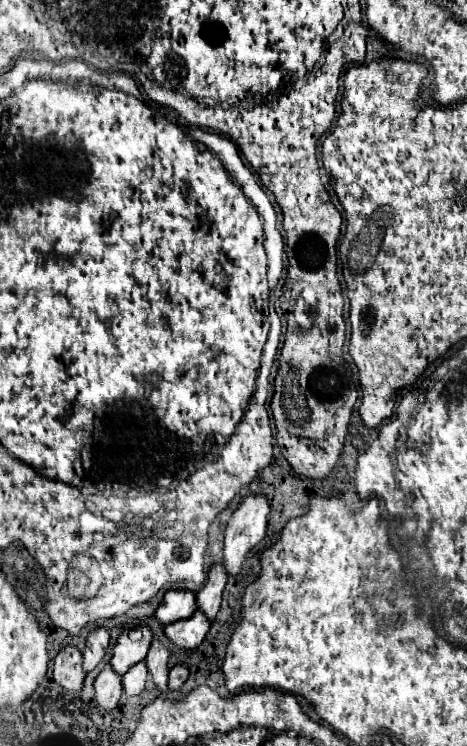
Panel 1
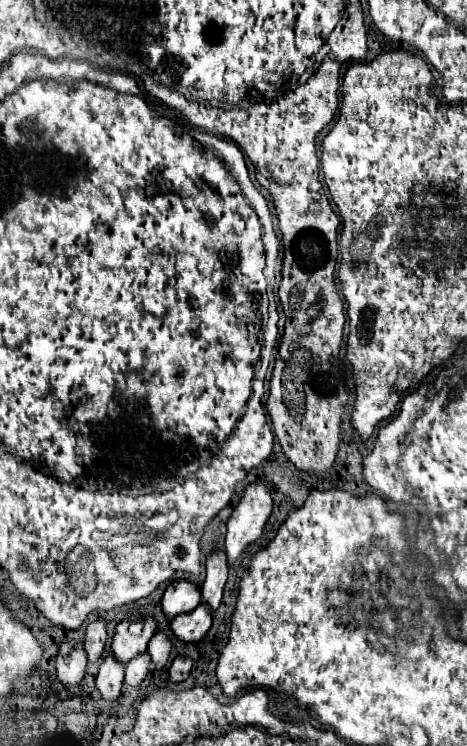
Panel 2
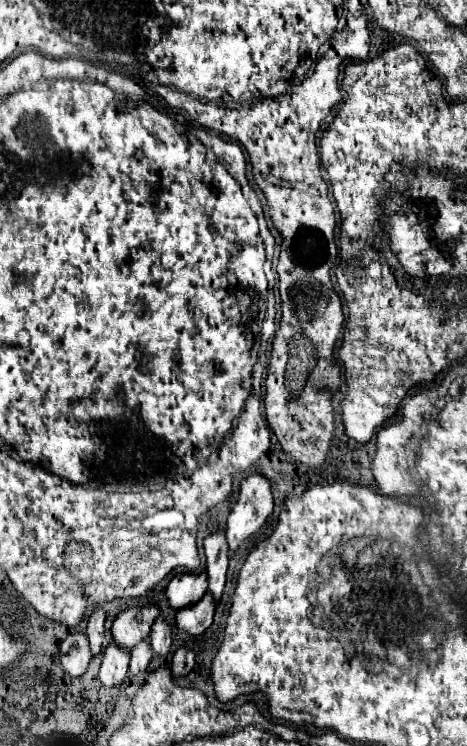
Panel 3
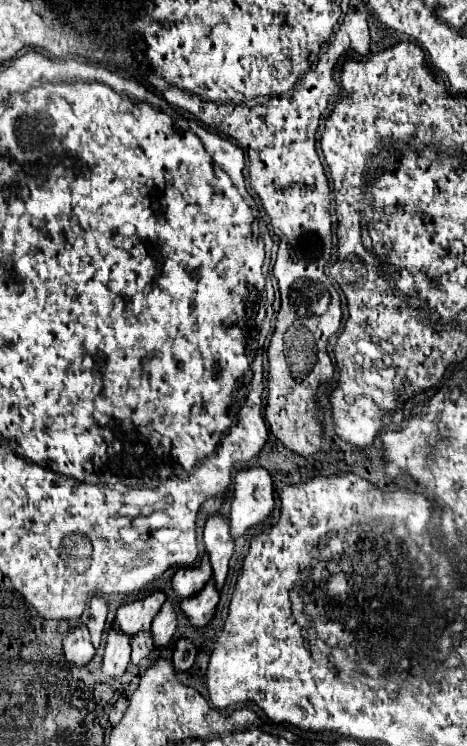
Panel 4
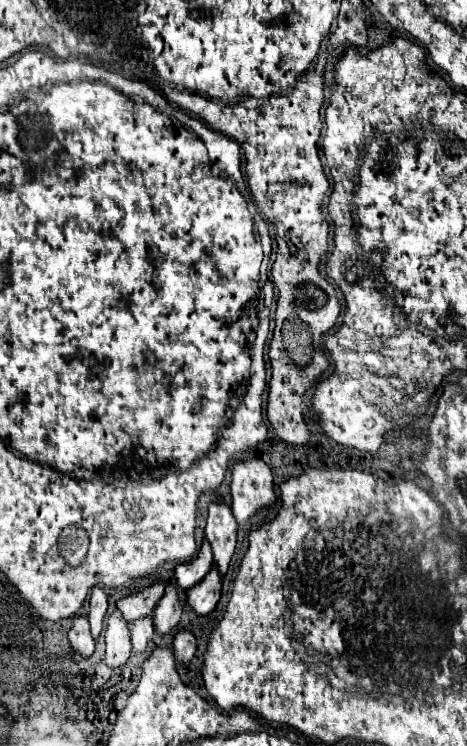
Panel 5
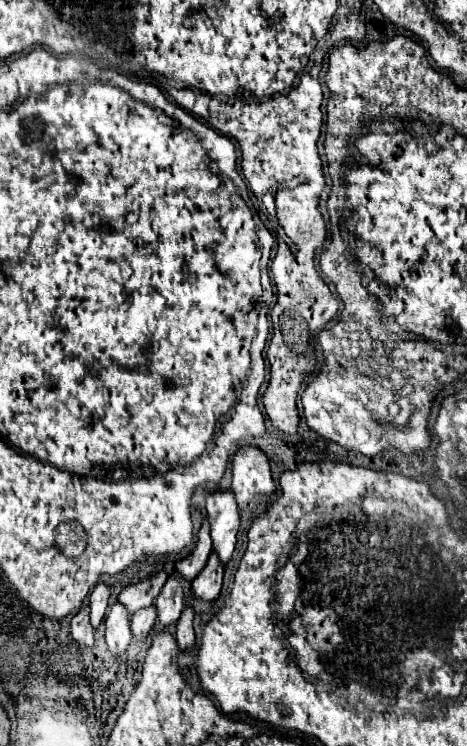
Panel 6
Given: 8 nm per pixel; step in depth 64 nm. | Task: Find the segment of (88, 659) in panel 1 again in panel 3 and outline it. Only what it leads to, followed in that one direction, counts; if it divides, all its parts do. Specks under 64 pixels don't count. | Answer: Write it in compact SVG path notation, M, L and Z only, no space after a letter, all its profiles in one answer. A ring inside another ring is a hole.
M96 610L90 620L88 620L88 630L86 630L86 636L90 640L90 650L92 650L92 656L98 656L102 652L102 642L104 642L104 620L106 620L106 614L104 610Z

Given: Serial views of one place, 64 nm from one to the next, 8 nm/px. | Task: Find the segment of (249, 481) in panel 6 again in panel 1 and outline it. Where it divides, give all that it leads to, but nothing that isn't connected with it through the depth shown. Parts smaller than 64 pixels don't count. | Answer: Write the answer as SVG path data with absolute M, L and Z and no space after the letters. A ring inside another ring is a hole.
M262 494L246 496L232 514L224 538L224 568L228 576L238 576L248 552L266 536L266 516L270 506Z

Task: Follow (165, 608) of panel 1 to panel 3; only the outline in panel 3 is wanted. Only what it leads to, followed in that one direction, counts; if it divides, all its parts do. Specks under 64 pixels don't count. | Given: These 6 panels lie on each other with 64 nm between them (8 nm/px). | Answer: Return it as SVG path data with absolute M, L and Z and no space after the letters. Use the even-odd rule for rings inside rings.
M206 572L202 574L178 574L166 588L166 598L172 610L182 610L196 604L206 594Z

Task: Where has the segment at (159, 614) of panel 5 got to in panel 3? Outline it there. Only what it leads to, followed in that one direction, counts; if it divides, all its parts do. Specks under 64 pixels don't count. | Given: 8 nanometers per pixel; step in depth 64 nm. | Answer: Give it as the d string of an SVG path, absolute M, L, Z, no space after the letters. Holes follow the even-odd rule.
M158 616L152 626L152 634L148 636L148 642L156 656L160 656L160 658L168 656L170 646L172 646L172 624L166 622L162 616Z

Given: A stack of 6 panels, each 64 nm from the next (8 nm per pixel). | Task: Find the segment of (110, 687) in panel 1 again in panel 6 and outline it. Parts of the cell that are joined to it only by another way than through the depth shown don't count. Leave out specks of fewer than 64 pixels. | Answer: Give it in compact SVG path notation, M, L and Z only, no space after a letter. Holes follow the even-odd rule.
M114 604L106 616L106 644L114 658L122 658L132 642L130 614L122 604Z

